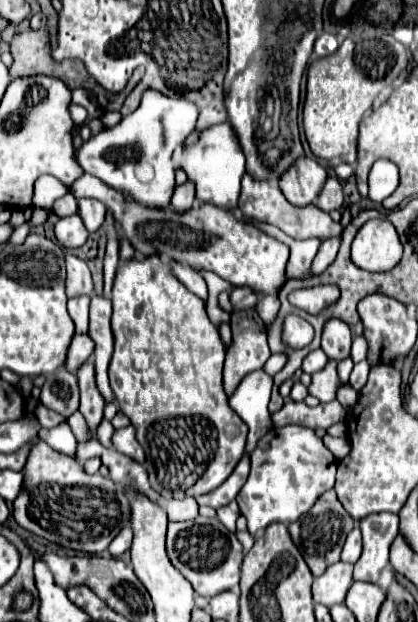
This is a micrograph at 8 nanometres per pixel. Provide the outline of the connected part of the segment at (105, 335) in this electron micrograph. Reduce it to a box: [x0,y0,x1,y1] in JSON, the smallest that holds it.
[89,294,113,402]

